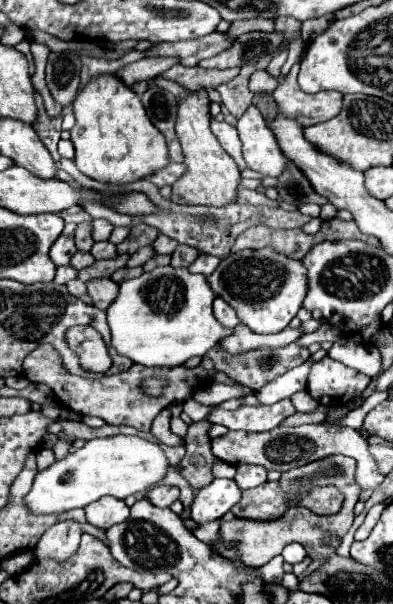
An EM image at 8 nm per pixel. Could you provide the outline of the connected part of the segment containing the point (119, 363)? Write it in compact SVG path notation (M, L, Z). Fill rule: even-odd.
M112 352L110 354L112 356L112 368L106 372L106 374L116 374L116 372L124 372L124 370L128 370L130 366L132 366L132 360L130 358L124 358L124 356L120 356L120 354L116 354L116 352Z

